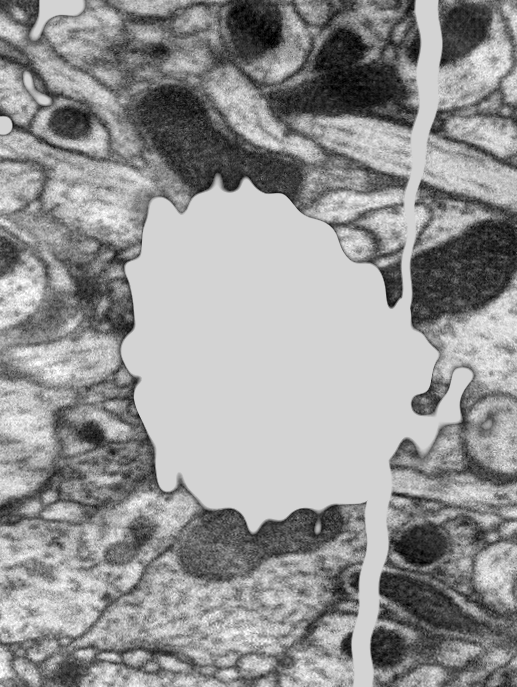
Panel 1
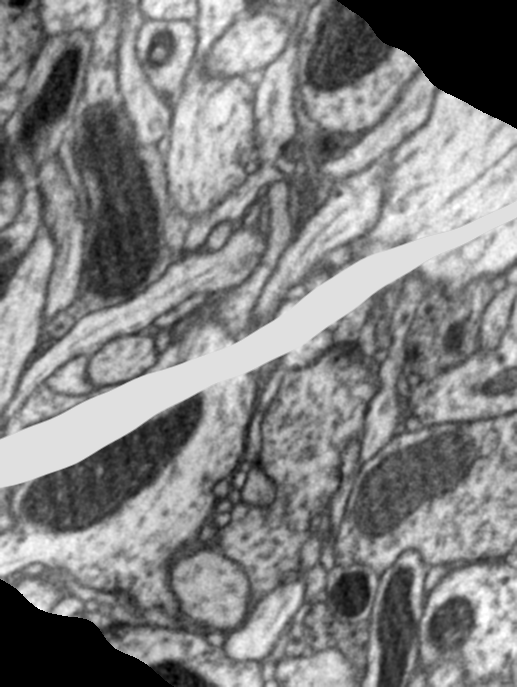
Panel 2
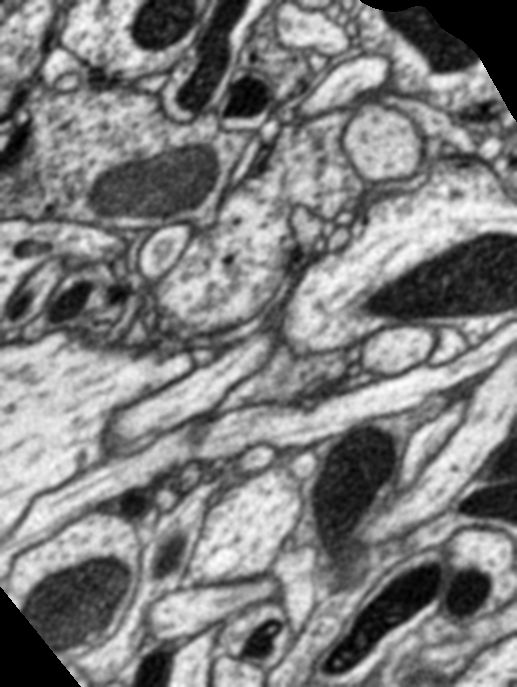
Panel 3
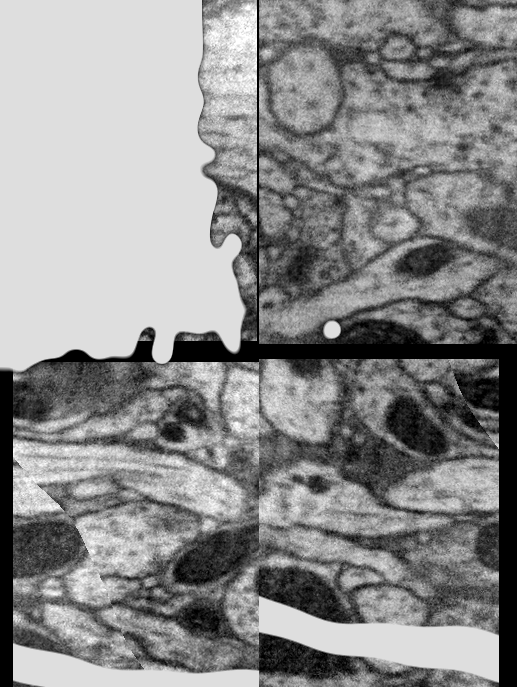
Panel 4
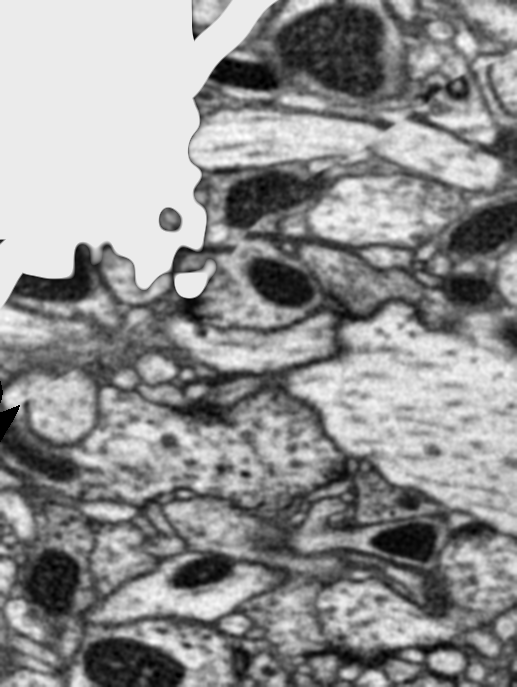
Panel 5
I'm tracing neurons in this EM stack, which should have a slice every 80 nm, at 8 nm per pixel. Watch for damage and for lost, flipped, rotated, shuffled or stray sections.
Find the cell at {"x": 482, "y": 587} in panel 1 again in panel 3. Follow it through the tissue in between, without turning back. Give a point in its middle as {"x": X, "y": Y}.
{"x": 295, "y": 29}

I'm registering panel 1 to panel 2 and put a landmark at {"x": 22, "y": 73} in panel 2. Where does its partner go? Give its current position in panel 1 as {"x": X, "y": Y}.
{"x": 168, "y": 14}

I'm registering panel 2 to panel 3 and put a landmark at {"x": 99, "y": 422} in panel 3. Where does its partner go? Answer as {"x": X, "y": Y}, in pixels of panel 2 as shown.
{"x": 382, "y": 209}

